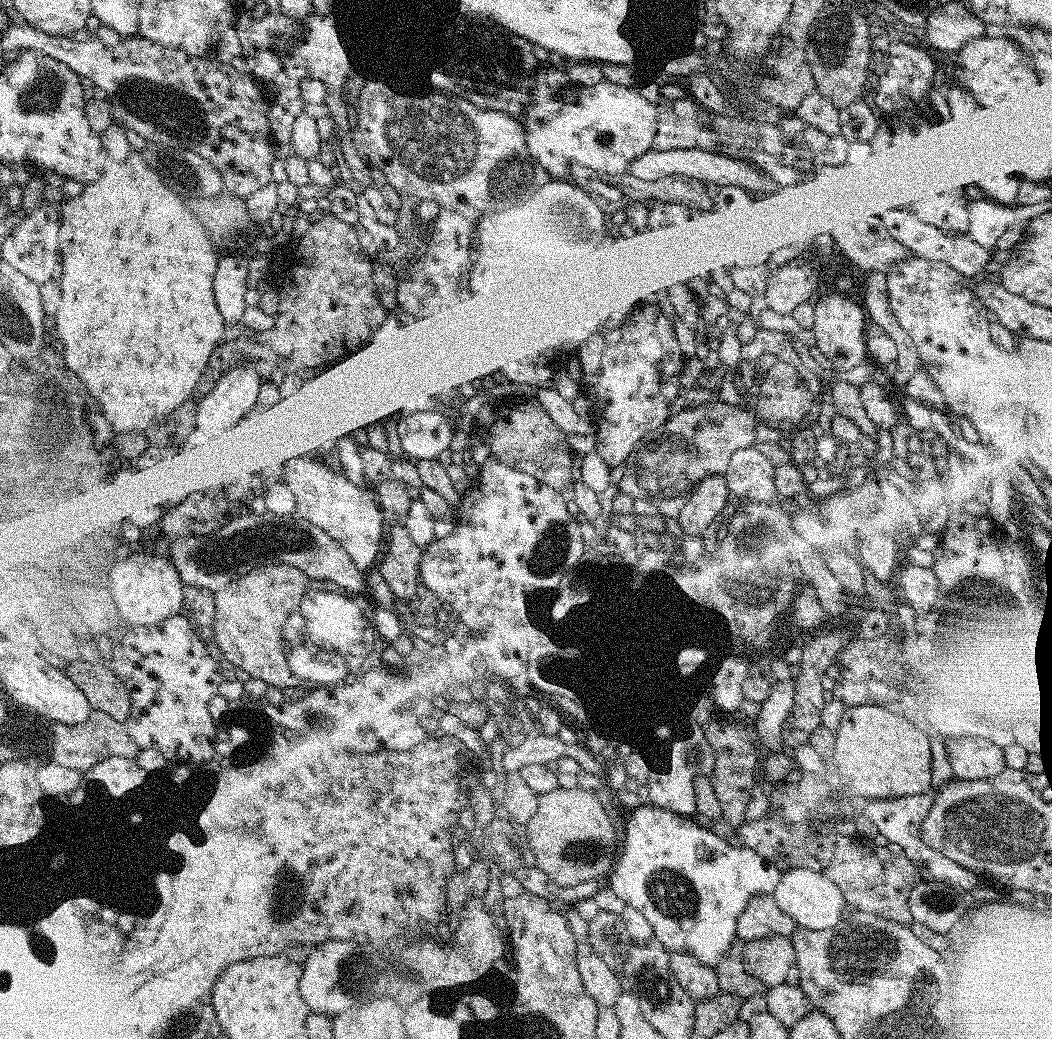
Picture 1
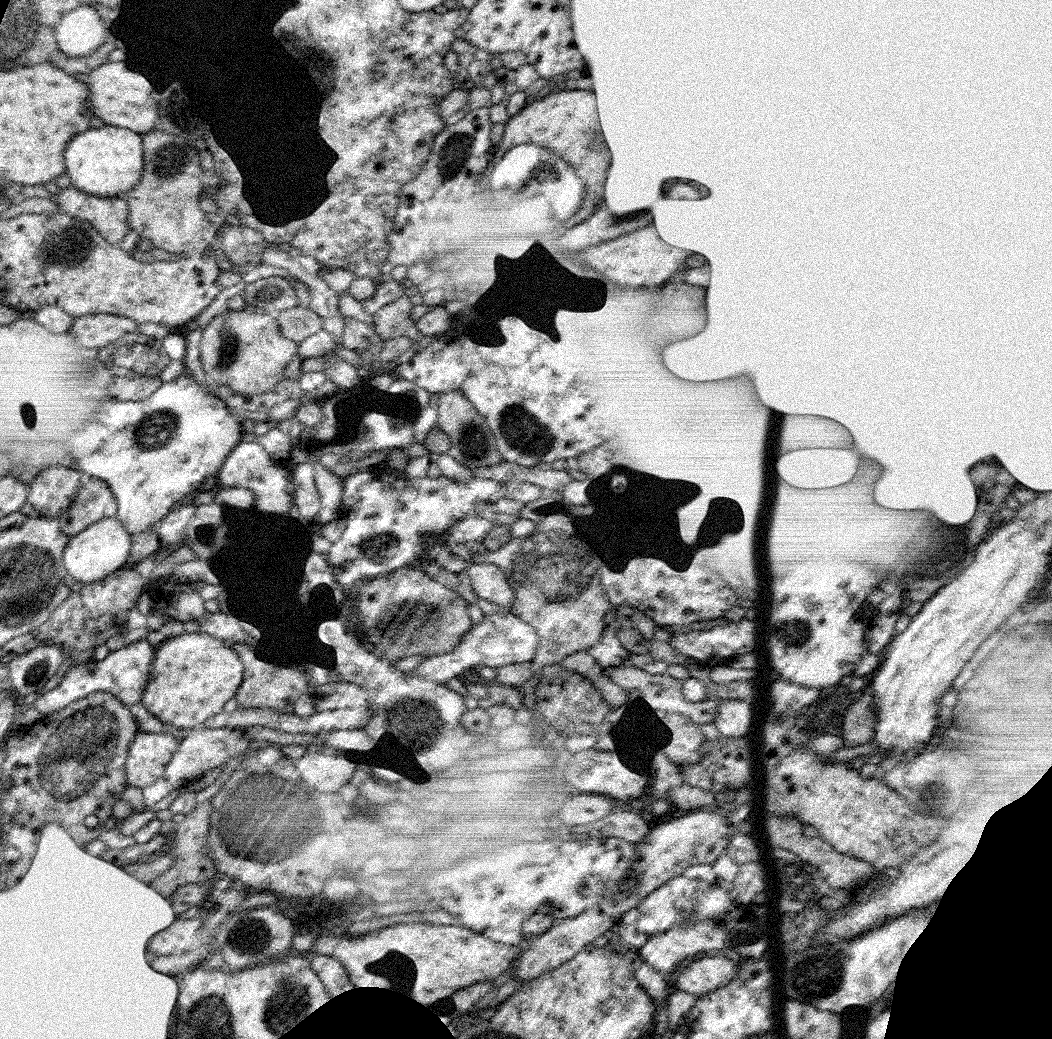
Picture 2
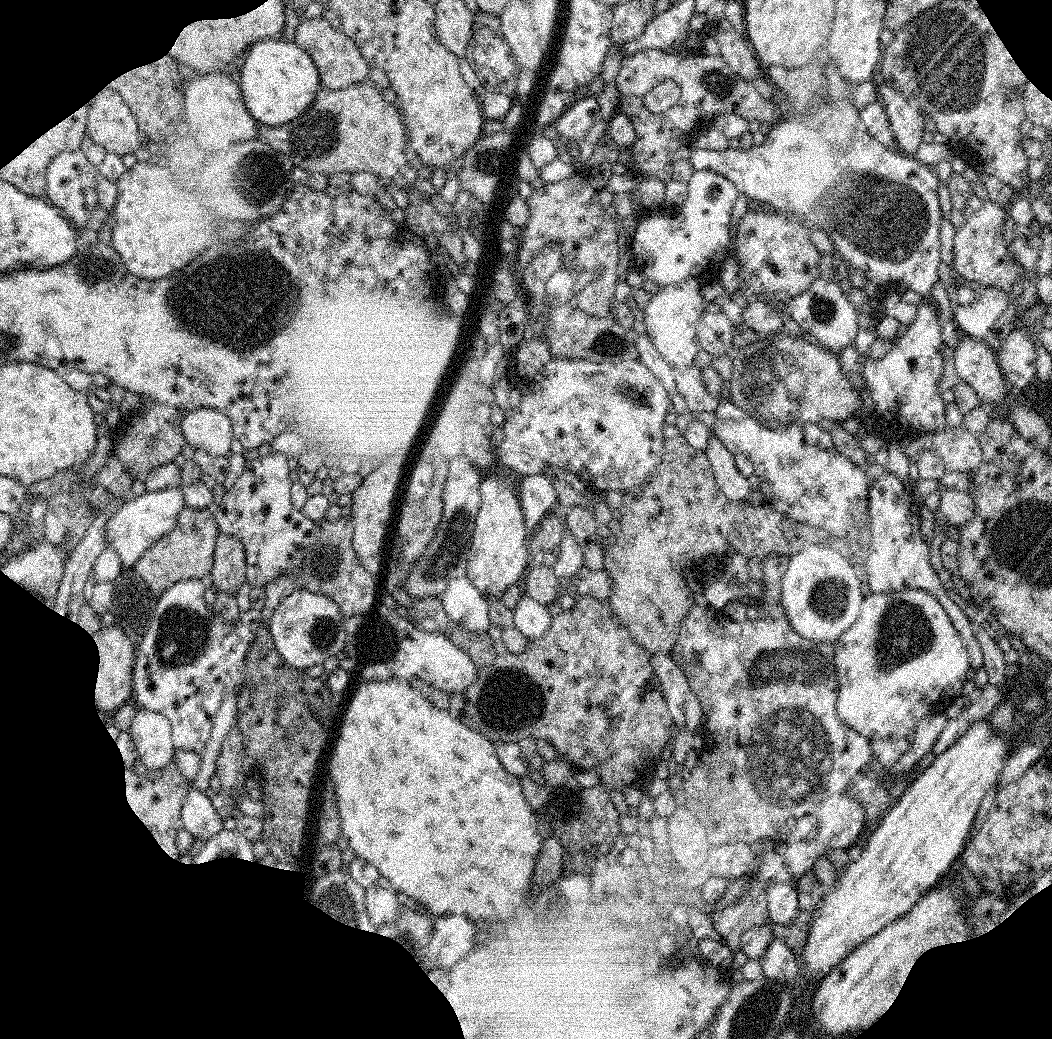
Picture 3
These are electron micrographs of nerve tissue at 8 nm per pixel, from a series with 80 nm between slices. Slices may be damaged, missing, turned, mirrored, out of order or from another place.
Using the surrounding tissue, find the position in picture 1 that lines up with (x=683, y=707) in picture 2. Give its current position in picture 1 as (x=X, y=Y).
(x=751, y=302)

